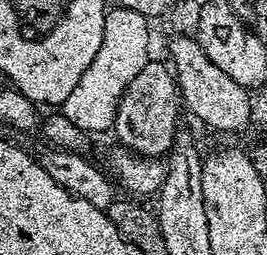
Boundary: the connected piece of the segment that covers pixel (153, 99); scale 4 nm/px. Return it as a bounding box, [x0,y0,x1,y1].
[112,62,180,159]

